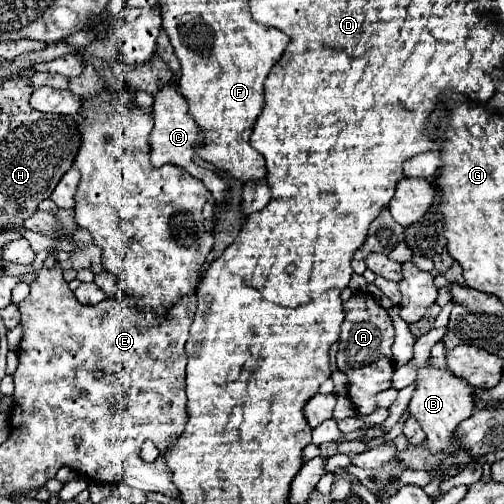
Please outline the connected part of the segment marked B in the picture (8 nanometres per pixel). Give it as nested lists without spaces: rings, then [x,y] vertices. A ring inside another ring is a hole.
[[[425,363],[421,367],[417,367],[417,379],[415,379],[415,391],[413,397],[409,401],[409,415],[415,417],[421,425],[421,429],[427,435],[427,443],[429,449],[433,451],[445,451],[449,453],[449,461],[445,461],[445,465],[441,467],[449,467],[449,465],[465,465],[471,461],[471,457],[467,453],[455,453],[455,445],[451,443],[451,433],[453,429],[467,417],[471,417],[473,413],[473,389],[467,385],[465,379],[453,375],[451,371],[443,371],[439,367],[435,367],[433,363]]]

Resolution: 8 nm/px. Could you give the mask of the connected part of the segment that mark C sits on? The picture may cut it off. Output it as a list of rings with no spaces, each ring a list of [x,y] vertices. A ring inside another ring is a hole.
[[[165,85],[163,91],[159,91],[155,95],[153,119],[155,119],[155,127],[153,127],[153,133],[151,133],[151,163],[155,167],[161,167],[165,163],[173,163],[173,165],[185,169],[187,173],[197,177],[213,193],[215,201],[223,203],[225,193],[227,193],[227,183],[219,175],[215,175],[213,171],[207,171],[193,161],[195,155],[197,155],[197,149],[203,145],[203,131],[199,129],[199,125],[189,115],[189,109],[187,109],[183,95],[173,85]]]

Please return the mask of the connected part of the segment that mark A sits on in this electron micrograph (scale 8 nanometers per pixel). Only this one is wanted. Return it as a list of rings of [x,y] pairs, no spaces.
[[[357,293],[343,303],[345,321],[341,325],[337,367],[349,377],[349,397],[355,403],[359,413],[371,413],[377,409],[375,393],[391,387],[393,363],[391,363],[391,345],[393,345],[393,325],[387,311],[377,303],[375,297],[367,293]]]

